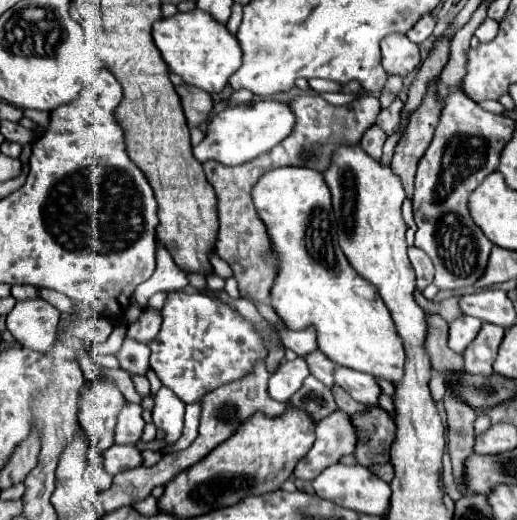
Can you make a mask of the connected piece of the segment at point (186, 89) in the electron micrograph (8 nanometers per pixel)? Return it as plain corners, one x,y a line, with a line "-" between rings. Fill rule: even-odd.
181,84
175,88
175,92
181,98
181,106
183,106
183,112
185,112
189,126
199,126
199,124
207,122
211,102
203,90
195,90
193,86

